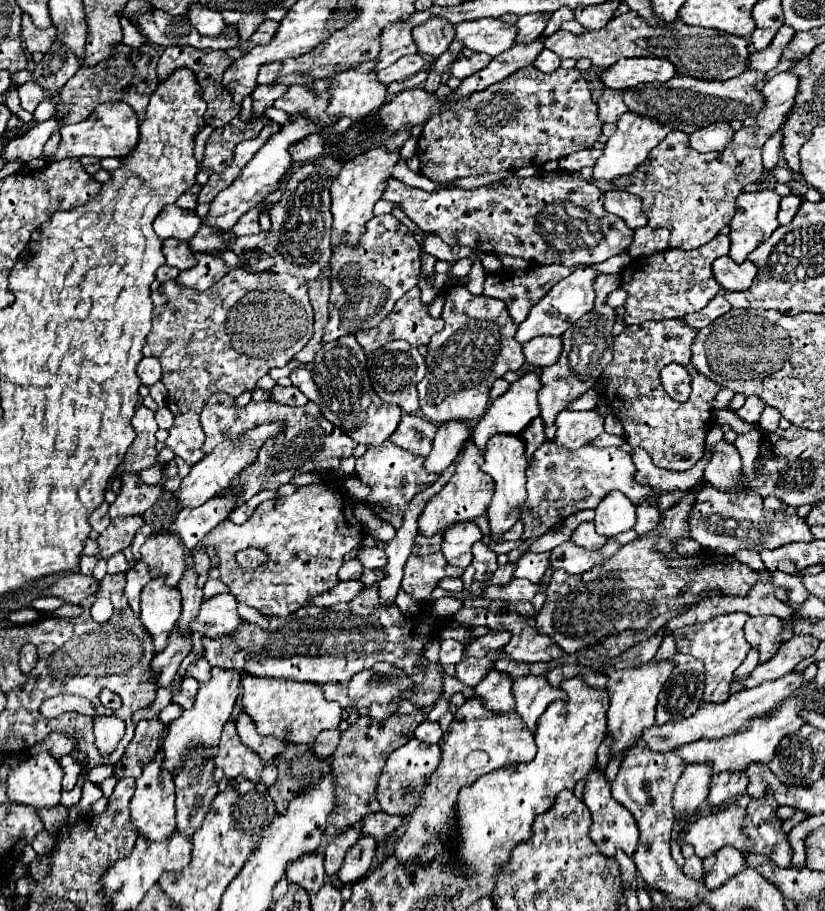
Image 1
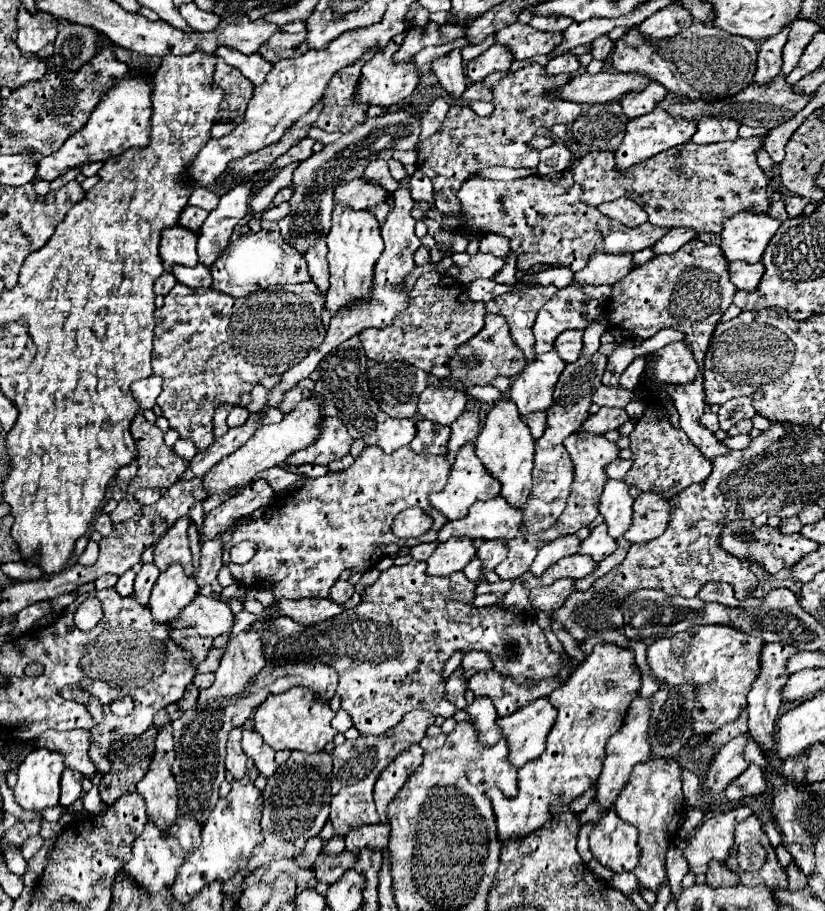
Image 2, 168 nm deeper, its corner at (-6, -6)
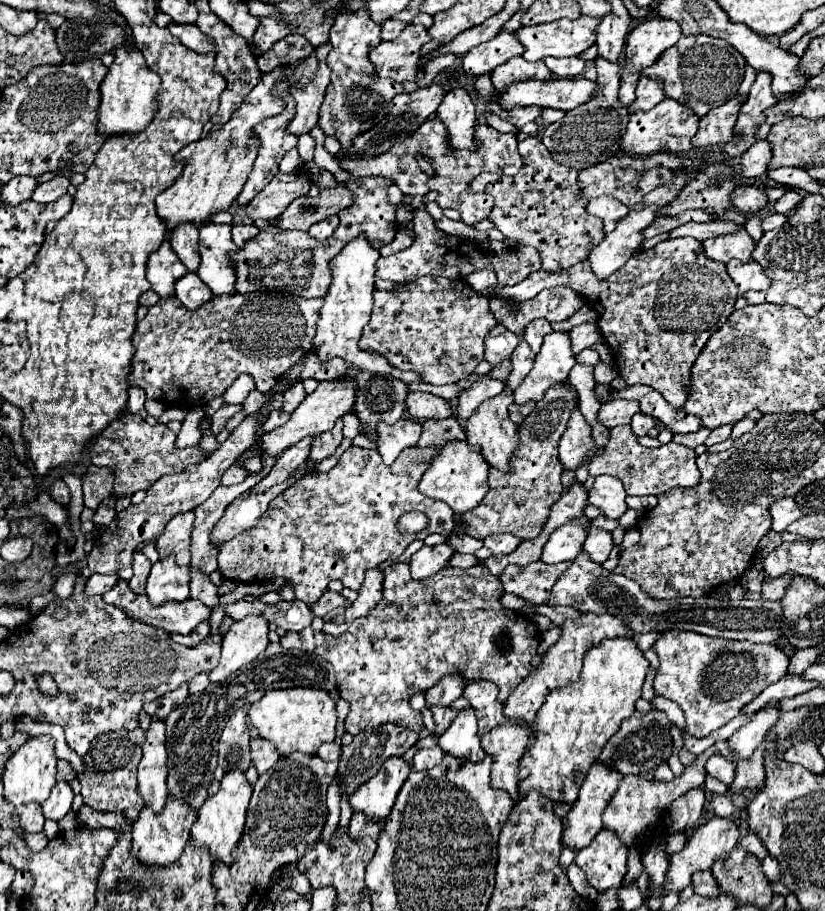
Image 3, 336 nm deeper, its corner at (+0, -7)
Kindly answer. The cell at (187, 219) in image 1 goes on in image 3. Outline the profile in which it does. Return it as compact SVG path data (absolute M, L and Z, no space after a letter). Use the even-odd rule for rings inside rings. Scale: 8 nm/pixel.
M163 241L163 245L151 253L147 261L147 281L151 283L151 289L161 299L175 297L175 281L183 275L187 275L187 267L179 261L179 257L175 257L171 245Z

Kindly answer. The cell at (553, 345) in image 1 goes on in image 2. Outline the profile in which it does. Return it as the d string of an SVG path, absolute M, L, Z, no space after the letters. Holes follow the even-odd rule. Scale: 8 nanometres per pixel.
M563 332L555 340L553 348L559 352L559 356L561 356L563 362L571 364L581 354L581 348L583 348L583 332Z

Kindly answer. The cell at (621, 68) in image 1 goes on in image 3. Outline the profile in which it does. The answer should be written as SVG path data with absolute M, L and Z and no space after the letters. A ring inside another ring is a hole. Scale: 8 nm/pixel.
M549 79L549 81L519 81L507 85L503 93L497 93L497 103L503 109L519 107L551 107L551 109L563 109L571 111L577 105L591 99L591 93L597 83L591 83L587 79Z

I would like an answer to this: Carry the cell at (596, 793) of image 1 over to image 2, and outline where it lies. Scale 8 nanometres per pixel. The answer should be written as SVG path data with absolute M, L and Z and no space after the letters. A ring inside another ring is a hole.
M607 812L591 830L589 848L595 860L615 872L635 870L641 856L639 830L623 822L617 812Z

